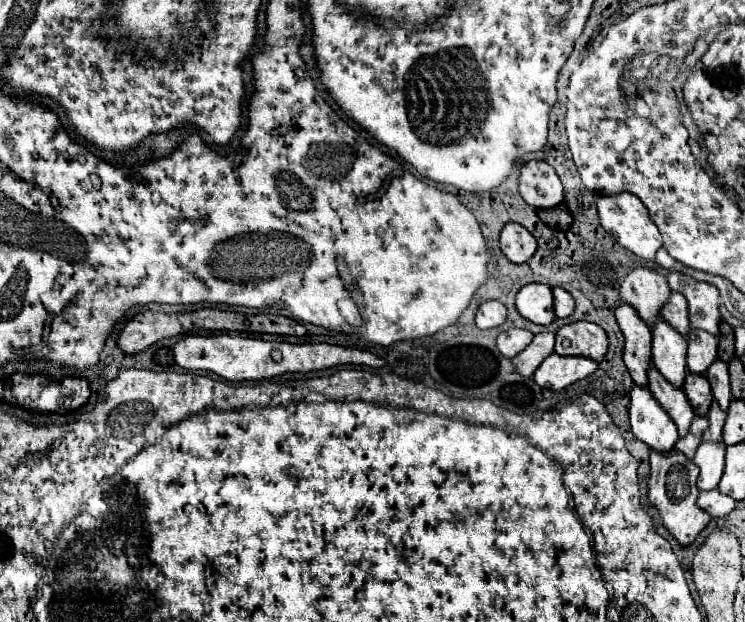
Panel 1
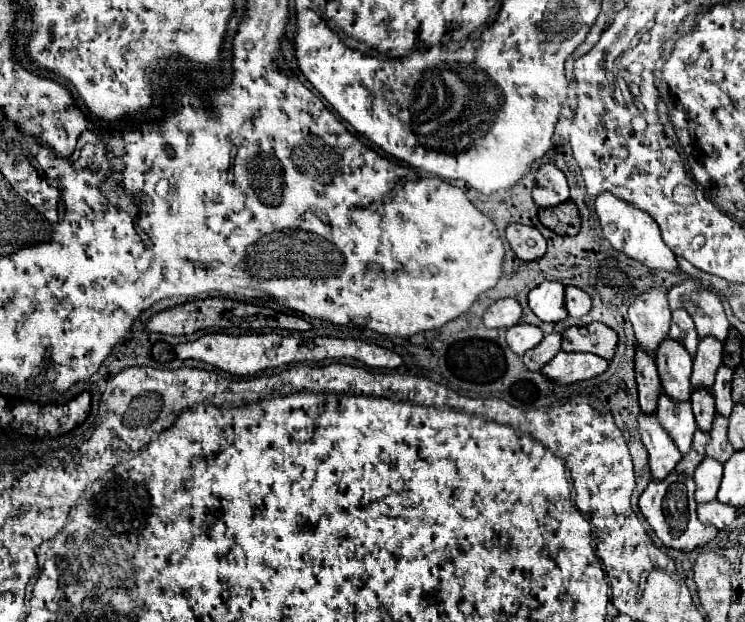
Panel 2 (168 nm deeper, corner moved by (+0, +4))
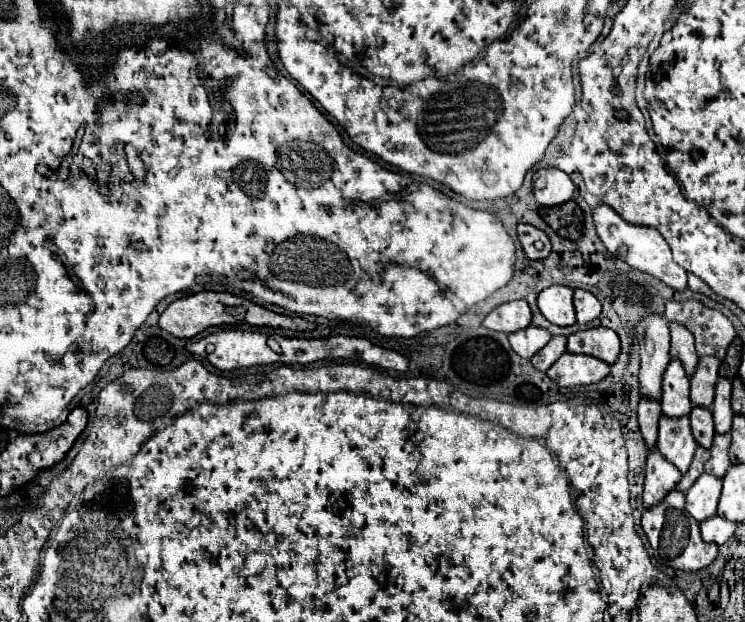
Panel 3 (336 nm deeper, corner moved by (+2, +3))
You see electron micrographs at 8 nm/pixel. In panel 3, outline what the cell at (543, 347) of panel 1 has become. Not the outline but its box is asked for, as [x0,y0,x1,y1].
[531,337,567,371]

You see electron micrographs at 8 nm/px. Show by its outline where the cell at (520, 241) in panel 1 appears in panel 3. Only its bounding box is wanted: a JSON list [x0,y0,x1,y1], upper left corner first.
[517,223,551,259]

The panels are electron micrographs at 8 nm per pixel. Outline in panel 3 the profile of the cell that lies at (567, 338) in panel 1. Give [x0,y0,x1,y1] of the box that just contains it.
[567,327,621,365]

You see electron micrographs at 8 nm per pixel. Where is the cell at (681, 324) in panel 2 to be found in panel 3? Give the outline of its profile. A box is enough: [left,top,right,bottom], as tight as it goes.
[669,323,699,377]

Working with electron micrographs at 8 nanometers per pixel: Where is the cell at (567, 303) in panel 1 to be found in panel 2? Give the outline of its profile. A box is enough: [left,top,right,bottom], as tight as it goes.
[565,286,591,318]

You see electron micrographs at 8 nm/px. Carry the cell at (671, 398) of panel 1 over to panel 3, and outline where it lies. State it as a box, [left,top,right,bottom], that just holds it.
[657,417,697,473]

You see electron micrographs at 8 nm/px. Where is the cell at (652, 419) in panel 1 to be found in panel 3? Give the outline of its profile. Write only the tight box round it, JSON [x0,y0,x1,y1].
[643,449,681,509]

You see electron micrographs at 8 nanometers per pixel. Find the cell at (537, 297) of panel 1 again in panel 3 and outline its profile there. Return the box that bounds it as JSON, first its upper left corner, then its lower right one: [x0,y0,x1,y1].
[539,285,575,325]

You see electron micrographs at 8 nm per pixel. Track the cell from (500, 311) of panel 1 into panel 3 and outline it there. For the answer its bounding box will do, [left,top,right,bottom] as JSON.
[483,299,531,333]

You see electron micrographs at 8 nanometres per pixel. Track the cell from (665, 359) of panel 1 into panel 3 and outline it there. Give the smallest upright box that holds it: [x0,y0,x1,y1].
[661,361,693,417]

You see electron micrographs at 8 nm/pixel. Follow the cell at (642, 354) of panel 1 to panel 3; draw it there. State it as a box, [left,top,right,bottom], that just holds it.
[637,399,661,449]

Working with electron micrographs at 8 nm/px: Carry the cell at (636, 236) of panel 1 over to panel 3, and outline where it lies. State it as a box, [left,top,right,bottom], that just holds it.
[593,205,687,291]

